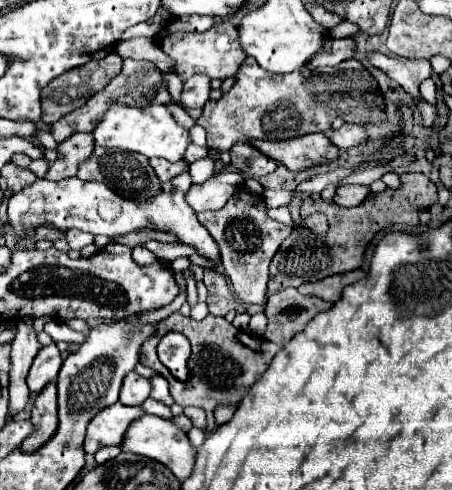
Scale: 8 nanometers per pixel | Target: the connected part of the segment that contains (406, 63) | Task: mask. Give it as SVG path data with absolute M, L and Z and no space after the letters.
M368 51L366 57L368 57L370 65L374 65L376 69L384 71L388 77L398 81L410 97L422 99L418 87L424 81L424 77L430 77L430 71L432 71L428 59L402 59L400 61L396 57L388 57L380 51Z

